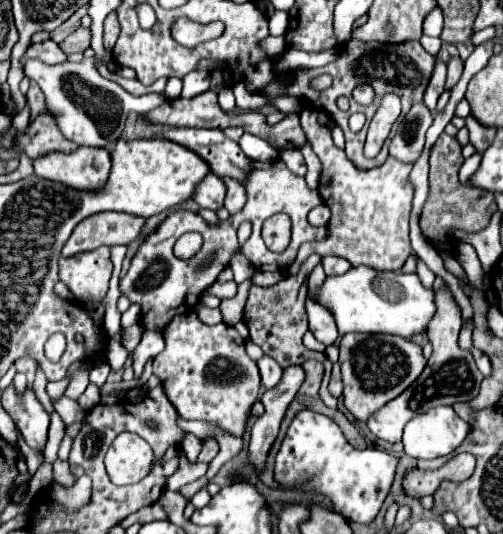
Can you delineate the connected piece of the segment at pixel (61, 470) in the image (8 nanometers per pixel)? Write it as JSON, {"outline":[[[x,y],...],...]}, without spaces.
{"outline":[[[55,460],[53,462],[53,480],[55,482],[61,482],[61,484],[65,484],[65,486],[71,486],[75,480],[73,480],[73,476],[71,476],[71,472],[69,472],[69,464],[67,464],[67,460]]]}

